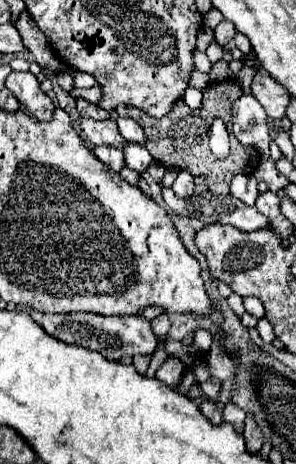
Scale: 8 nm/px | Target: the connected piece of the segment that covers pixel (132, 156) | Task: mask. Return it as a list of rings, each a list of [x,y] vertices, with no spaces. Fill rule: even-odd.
[[[130,142],[124,148],[124,158],[126,158],[126,166],[136,170],[138,174],[142,174],[148,168],[148,164],[152,162],[152,156],[144,146],[130,144]]]

